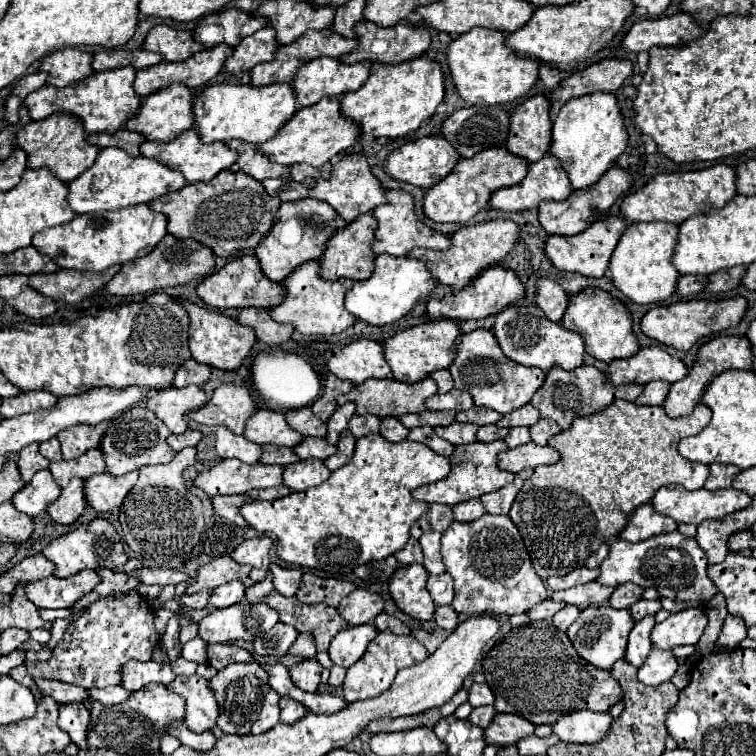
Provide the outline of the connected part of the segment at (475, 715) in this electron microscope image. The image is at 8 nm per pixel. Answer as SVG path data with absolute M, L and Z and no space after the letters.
M480 706L480 708L474 708L474 712L468 716L468 720L480 728L488 728L490 722L494 720L494 716L496 716L494 706Z

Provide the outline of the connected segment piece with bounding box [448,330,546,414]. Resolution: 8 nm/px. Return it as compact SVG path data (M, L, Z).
M474 330L470 334L458 336L456 358L448 370L454 378L454 388L468 390L476 406L492 408L500 414L510 414L512 410L518 410L520 406L528 404L546 378L540 368L528 368L504 356L496 336L488 330Z

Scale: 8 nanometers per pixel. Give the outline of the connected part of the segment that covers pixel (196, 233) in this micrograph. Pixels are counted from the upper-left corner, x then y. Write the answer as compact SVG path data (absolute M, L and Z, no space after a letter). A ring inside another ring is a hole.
M222 170L218 176L214 176L210 182L196 182L196 184L186 184L182 190L170 192L162 198L156 198L150 202L150 206L168 218L168 232L176 238L194 238L202 242L204 246L212 248L216 256L228 258L236 256L246 248L256 248L256 244L264 238L264 234L272 228L274 224L274 214L278 212L282 200L276 196L266 194L266 188L262 182L252 180L252 176L244 172L232 172L232 170Z

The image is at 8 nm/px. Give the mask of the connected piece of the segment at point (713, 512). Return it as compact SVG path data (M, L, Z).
M670 484L670 486L662 486L654 498L652 498L652 506L664 514L664 516L670 516L672 520L676 520L678 524L694 524L698 526L702 520L712 520L712 518L724 518L726 514L732 514L736 510L742 510L746 508L748 504L752 504L752 498L740 490L734 490L734 488L720 488L720 490L706 490L706 488L700 488L700 490L686 490L684 486L680 484Z

